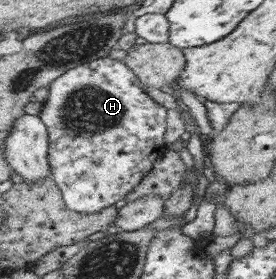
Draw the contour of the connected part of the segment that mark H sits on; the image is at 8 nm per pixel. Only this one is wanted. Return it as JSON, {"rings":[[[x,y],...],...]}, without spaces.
{"rings":[[[106,57],[74,67],[56,79],[49,89],[39,117],[50,132],[50,166],[52,177],[63,191],[67,206],[80,213],[95,214],[122,201],[143,183],[154,169],[156,161],[167,150],[166,107],[156,103],[146,91],[141,80],[123,60]]]}

